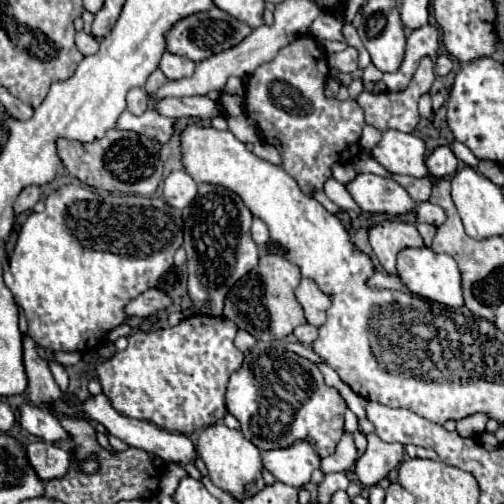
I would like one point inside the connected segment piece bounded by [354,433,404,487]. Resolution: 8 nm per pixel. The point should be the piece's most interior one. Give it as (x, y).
(380, 458)

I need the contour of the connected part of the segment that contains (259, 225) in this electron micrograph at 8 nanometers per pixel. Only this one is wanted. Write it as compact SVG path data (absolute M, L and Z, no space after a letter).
M254 219L254 223L252 223L252 239L256 241L256 245L266 245L270 239L268 227L260 219Z

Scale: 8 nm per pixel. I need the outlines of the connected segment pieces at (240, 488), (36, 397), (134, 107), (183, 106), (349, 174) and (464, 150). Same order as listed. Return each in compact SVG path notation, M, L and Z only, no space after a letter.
M216 423L210 425L206 429L202 429L200 437L198 437L198 445L196 445L198 455L202 457L202 461L206 463L208 475L212 479L212 483L216 487L220 487L222 491L230 493L236 501L246 501L248 497L254 497L256 493L260 493L264 489L264 479L262 479L262 457L258 447L244 439L244 435L236 429L226 427L224 423Z
M24 335L24 367L28 375L28 397L34 405L48 405L48 401L56 401L56 397L62 397L62 391L58 389L48 363L38 355L38 347L32 337Z
M130 89L126 101L128 101L128 111L134 115L140 115L148 109L148 97L144 89Z
M182 97L182 99L160 99L154 103L154 111L166 117L186 119L210 119L218 115L218 103L208 97Z
M334 163L332 167L332 177L340 183L348 183L352 177L356 177L356 171L350 167L350 165L344 165L344 163Z
M452 145L452 151L454 151L454 155L458 157L458 159L462 159L466 165L470 165L470 167L476 167L478 165L478 159L472 155L472 151L468 149L468 147L464 147L464 145Z

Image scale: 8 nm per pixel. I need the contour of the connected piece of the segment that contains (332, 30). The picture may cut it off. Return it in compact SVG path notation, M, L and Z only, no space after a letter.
M322 11L322 13L314 19L314 23L310 25L308 33L310 33L316 41L320 41L320 39L342 41L342 37L340 37L342 25L344 25L344 23L342 23L342 19L340 19L338 15L328 13L328 11Z

